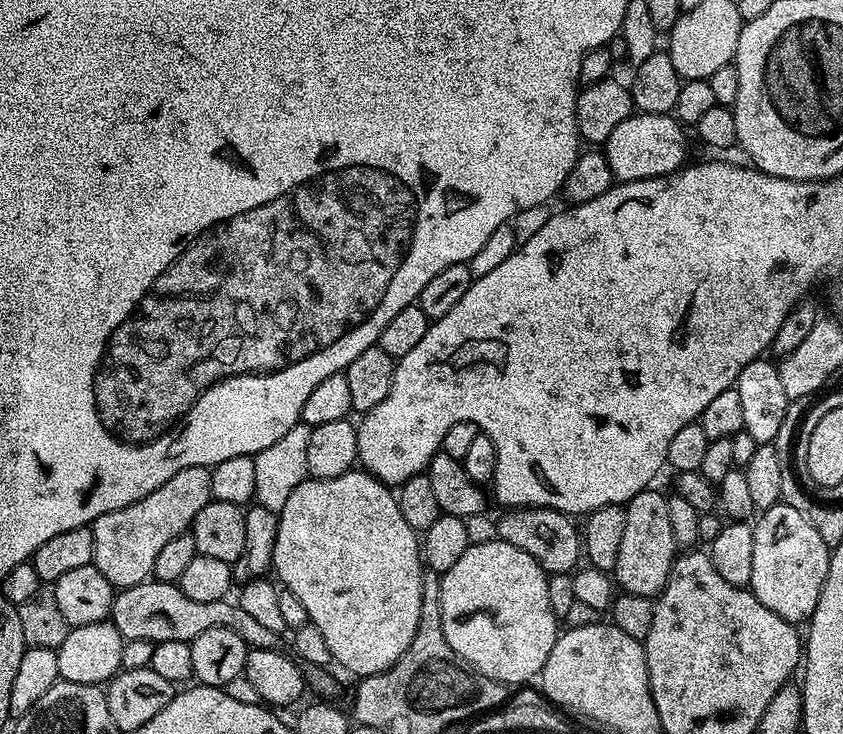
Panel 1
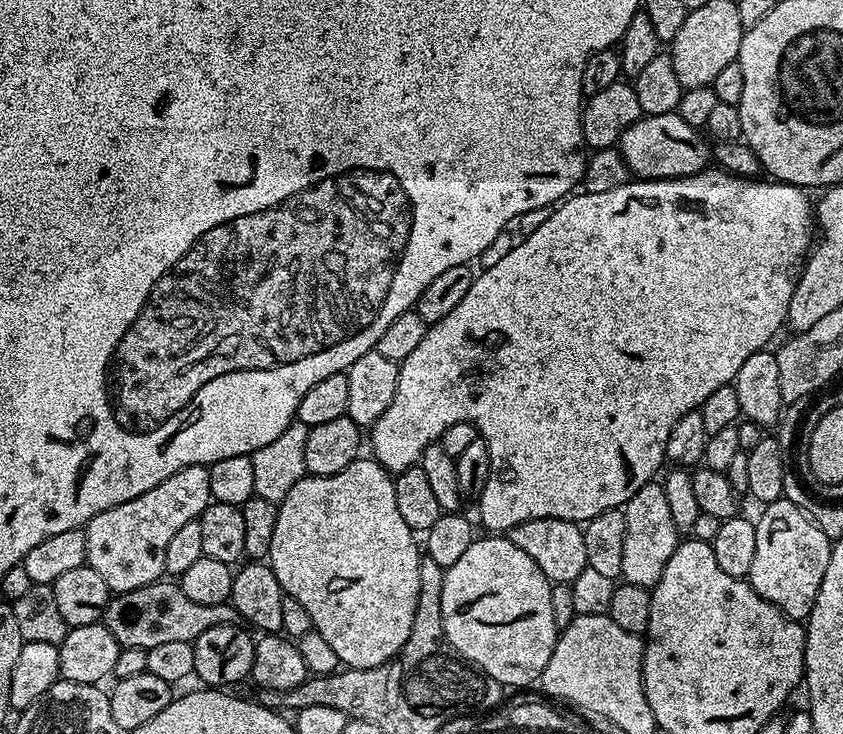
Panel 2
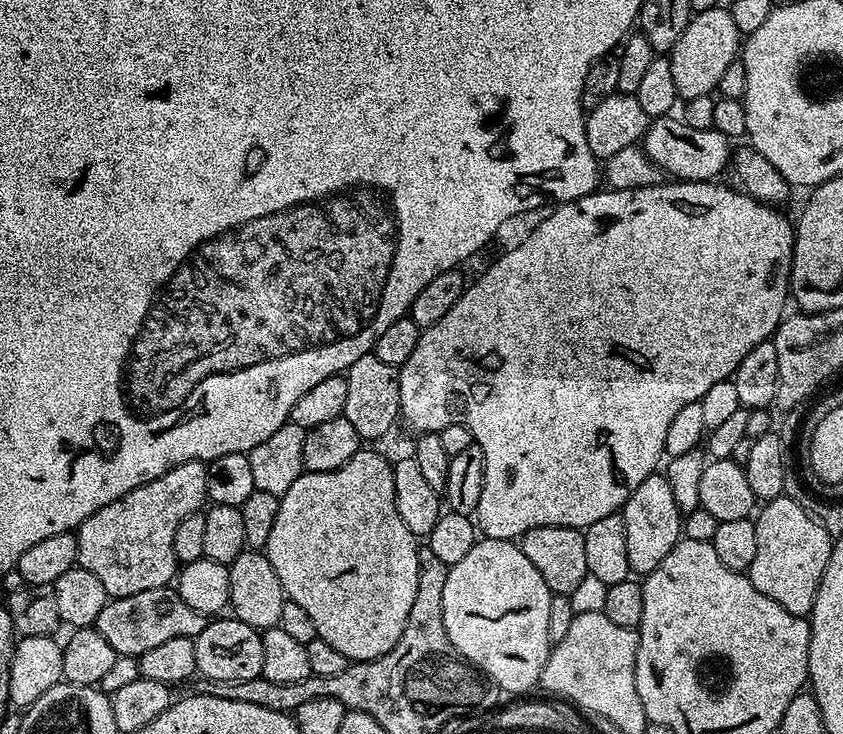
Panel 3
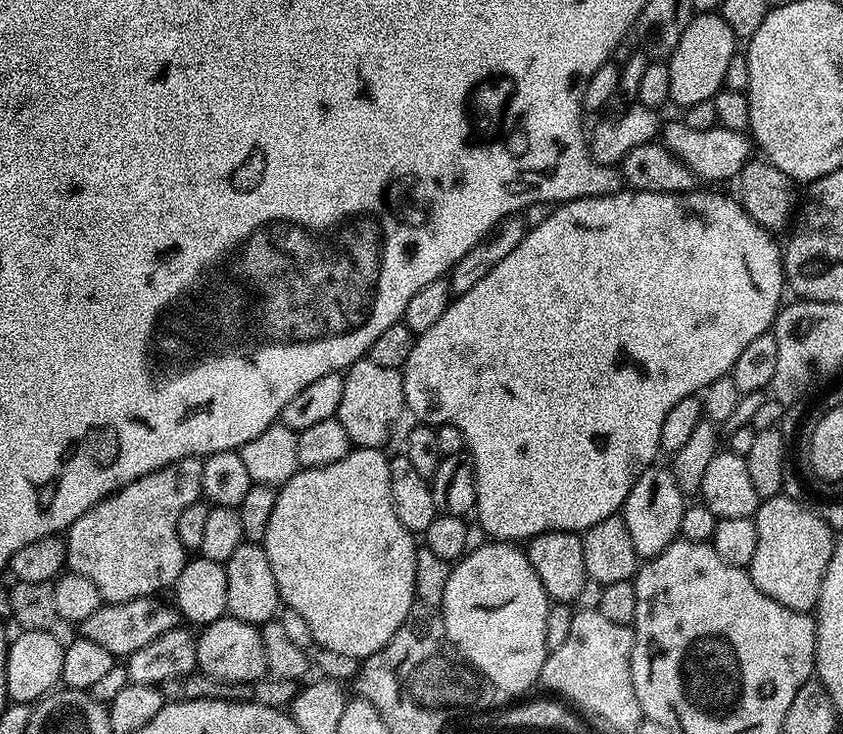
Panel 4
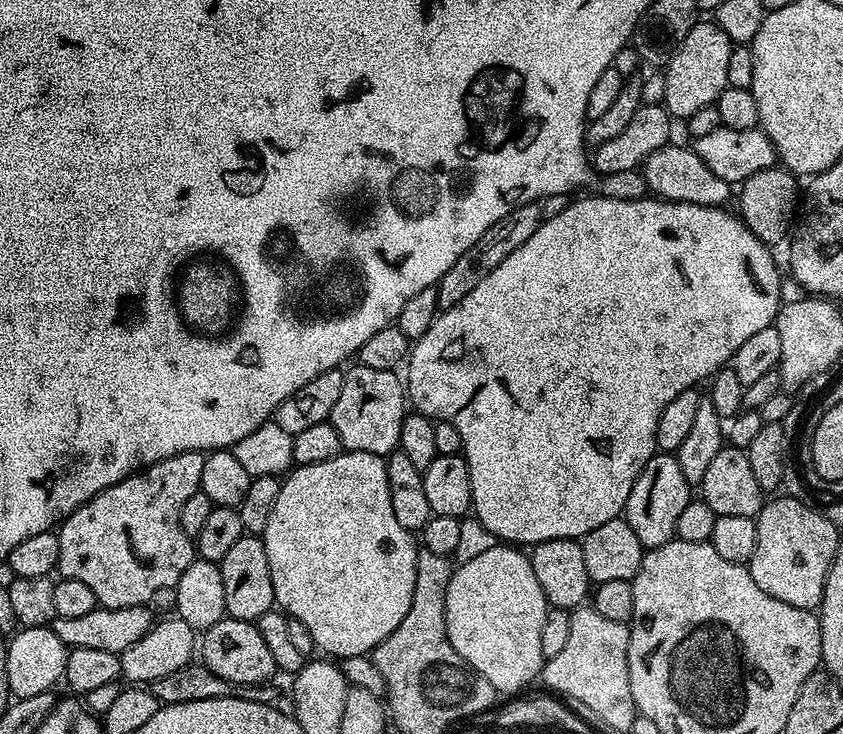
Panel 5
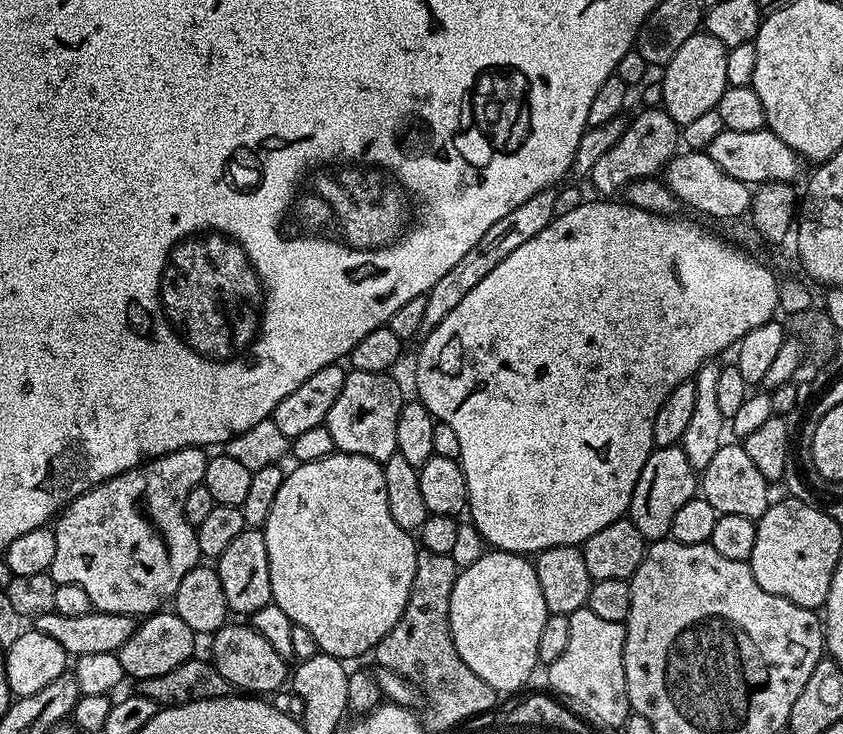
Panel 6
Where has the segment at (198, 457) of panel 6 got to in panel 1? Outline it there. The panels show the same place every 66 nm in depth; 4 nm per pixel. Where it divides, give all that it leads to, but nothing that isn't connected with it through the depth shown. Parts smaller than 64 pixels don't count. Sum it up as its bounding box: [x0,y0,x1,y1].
[90,466,213,589]

